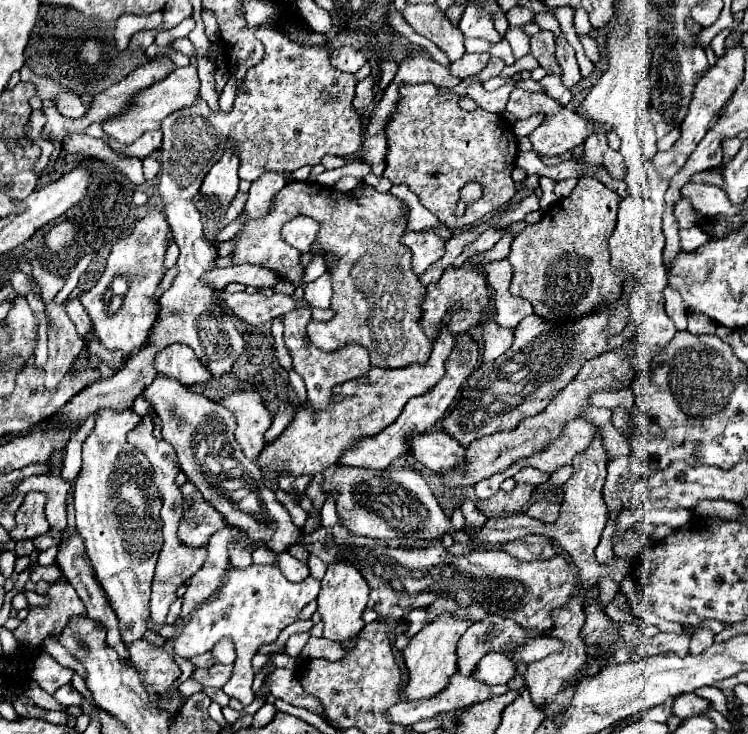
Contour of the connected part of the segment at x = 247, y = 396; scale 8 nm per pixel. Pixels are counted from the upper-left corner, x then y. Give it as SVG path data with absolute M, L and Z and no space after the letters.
M238 391L224 397L220 403L236 415L236 441L240 443L244 455L256 463L260 449L264 449L264 433L272 423L260 395L254 391Z

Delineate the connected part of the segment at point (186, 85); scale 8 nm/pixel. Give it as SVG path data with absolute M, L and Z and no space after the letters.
M188 65L188 67L182 67L182 69L174 69L164 81L144 89L136 101L132 103L132 107L106 121L102 127L104 127L104 133L108 133L110 137L114 137L116 141L120 143L134 143L140 135L144 135L146 131L150 129L160 129L160 123L174 111L180 111L180 109L186 109L186 107L192 107L196 103L196 99L200 99L200 79L196 75L196 67L194 65Z

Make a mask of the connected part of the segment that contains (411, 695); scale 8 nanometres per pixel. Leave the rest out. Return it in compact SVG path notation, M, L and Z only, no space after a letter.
M440 613L422 631L412 637L408 647L404 649L404 663L410 673L410 681L404 689L406 699L422 699L432 697L448 685L448 677L456 673L456 643L460 641L462 633L472 625L470 619L456 619L454 613Z

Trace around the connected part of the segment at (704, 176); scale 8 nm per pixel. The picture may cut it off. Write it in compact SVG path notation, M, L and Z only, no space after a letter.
M712 167L712 169L692 175L689 182L704 183L708 185L716 185L716 187L722 187L722 185L724 185L724 177L722 177L722 175L724 175L724 173L722 173L722 169L720 169L720 171L716 171L716 169Z

